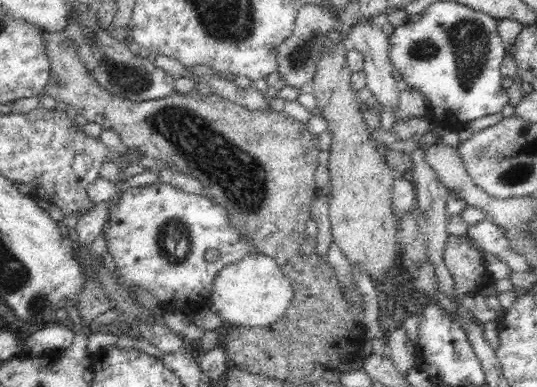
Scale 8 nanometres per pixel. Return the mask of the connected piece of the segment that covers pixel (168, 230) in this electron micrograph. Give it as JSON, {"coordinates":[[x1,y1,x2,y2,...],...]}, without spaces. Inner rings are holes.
{"coordinates":[[160,181,126,190,111,209,109,220,103,225,103,233,108,238,108,252,116,263,115,268,125,278,135,286,148,289,161,305,170,303,192,319,209,306,212,283,220,269,256,254,250,240,229,224,226,209,206,197,200,197,200,194,186,193],[208,249,220,252,216,261,206,261,205,253]]}

